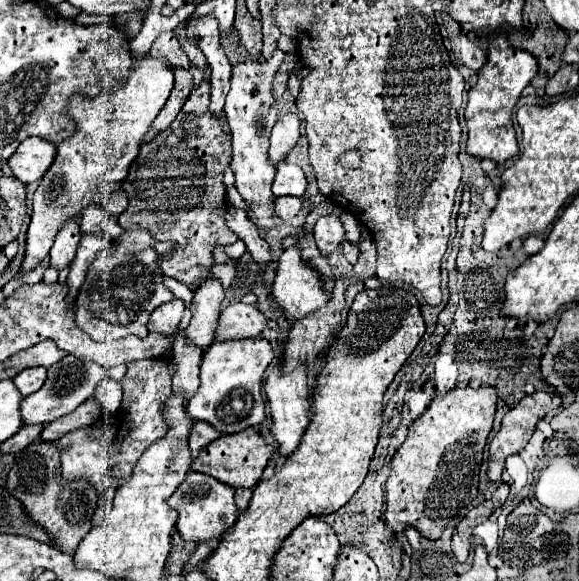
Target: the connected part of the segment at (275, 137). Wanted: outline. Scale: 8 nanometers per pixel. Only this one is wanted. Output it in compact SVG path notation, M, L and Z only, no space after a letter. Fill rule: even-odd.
M286 113L276 121L270 135L270 153L268 153L274 165L284 161L288 151L296 145L300 137L300 127L302 127L302 121L294 113Z

